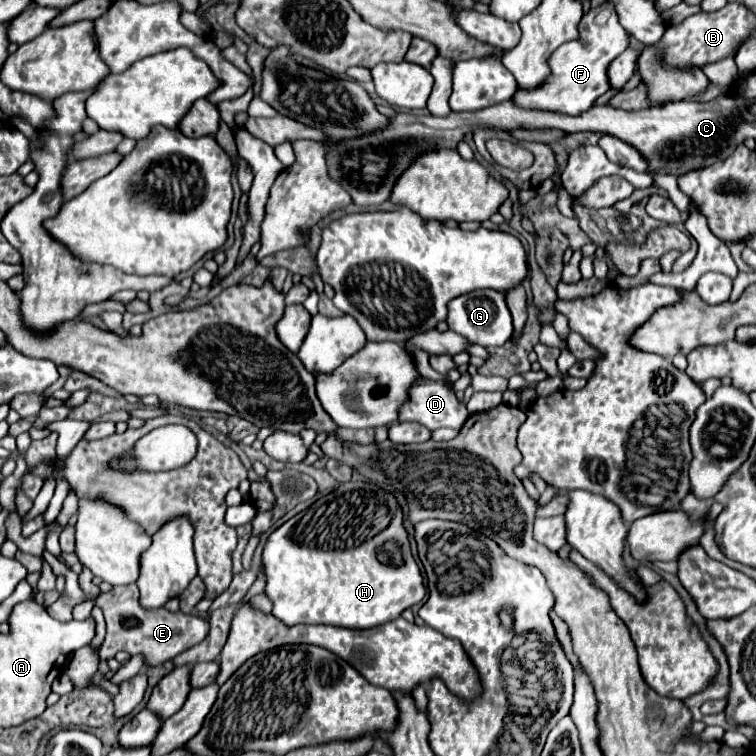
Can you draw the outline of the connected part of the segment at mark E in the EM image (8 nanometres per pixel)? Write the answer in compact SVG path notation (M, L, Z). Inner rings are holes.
M124 585L124 587L112 587L108 593L100 593L94 599L94 605L102 609L106 617L106 639L100 647L100 659L108 661L118 651L126 651L130 655L144 655L144 665L156 667L170 659L174 659L178 653L198 645L208 635L208 623L204 623L198 617L190 617L184 613L170 613L166 609L160 611L144 611L138 603L138 587Z

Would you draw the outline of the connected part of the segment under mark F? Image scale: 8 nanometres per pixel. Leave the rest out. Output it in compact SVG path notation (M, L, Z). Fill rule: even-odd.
M604 1L600 7L590 9L580 21L580 41L564 43L550 59L552 75L544 85L534 91L516 91L514 101L526 109L540 109L540 111L558 111L566 115L578 115L580 111L588 111L594 101L610 89L608 83L608 63L622 55L630 47L630 33L620 25L614 3ZM600 13L606 17L598 23L596 19Z

